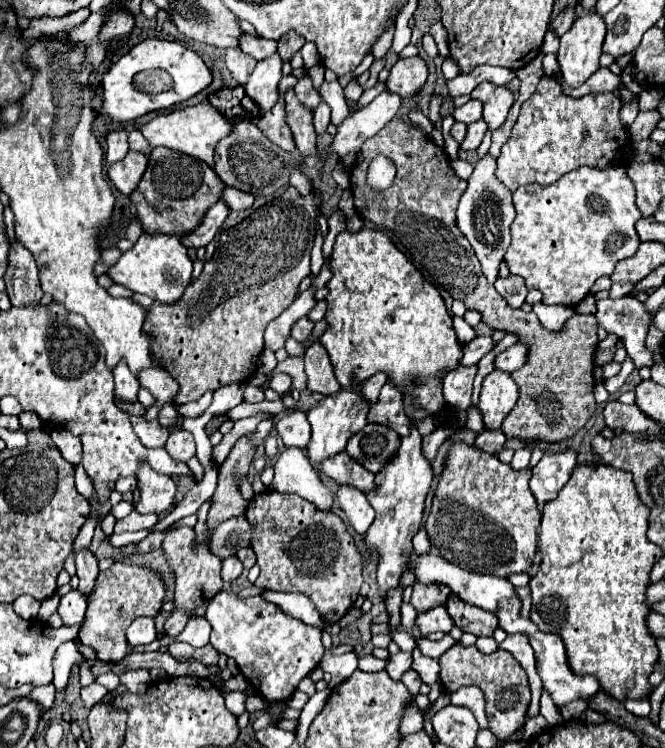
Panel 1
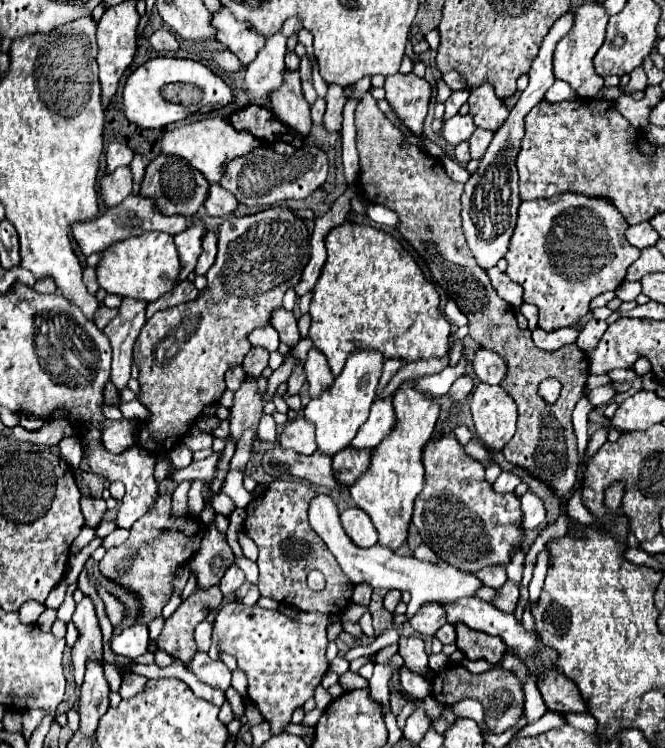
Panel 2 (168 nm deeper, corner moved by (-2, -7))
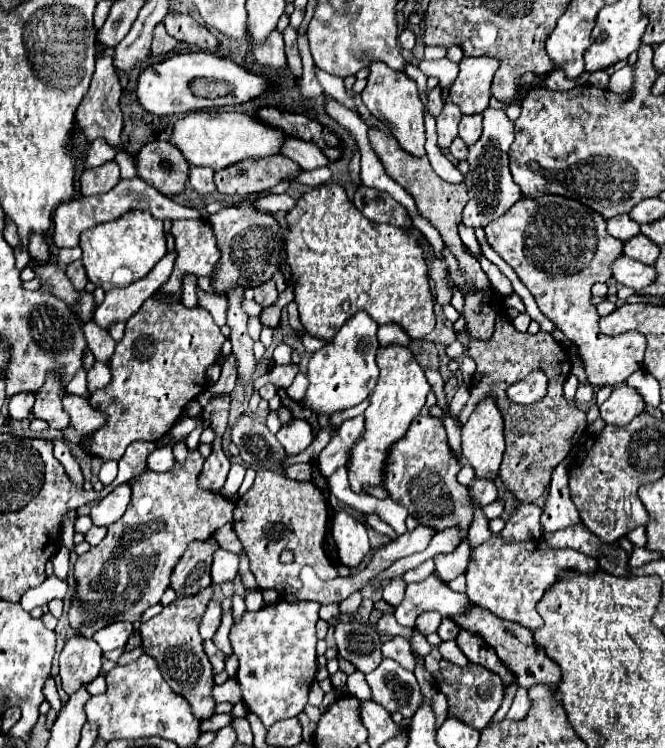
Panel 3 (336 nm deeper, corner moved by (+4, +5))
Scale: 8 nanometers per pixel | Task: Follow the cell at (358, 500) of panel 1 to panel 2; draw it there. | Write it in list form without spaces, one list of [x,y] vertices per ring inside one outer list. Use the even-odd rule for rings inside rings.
[[[347,508],[341,514],[341,522],[343,522],[345,532],[357,546],[369,548],[369,546],[377,544],[377,530],[375,530],[369,514],[363,512],[361,508]]]

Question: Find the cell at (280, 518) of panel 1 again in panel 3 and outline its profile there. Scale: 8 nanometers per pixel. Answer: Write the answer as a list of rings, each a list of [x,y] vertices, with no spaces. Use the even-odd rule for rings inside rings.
[[[259,470],[253,486],[235,502],[233,528],[249,558],[249,570],[263,590],[275,588],[279,594],[299,590],[299,568],[303,566],[313,566],[321,580],[337,578],[337,568],[323,550],[327,502],[321,490],[311,482],[299,484],[295,480],[287,480],[281,472]],[[283,550],[291,550],[295,554],[291,564],[279,562],[279,554]]]

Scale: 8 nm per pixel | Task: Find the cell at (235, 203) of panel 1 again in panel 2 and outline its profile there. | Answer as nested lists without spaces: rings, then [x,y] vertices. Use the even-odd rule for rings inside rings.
[[[211,184],[209,188],[209,200],[205,200],[205,210],[209,216],[229,216],[239,208],[239,202],[221,188],[219,184]]]

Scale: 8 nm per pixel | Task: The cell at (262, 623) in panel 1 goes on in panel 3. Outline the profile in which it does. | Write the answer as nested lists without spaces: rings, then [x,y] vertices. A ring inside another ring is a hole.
[[[281,600],[259,612],[245,612],[241,622],[231,628],[231,646],[239,658],[237,680],[243,700],[265,728],[271,728],[279,720],[299,716],[307,704],[307,694],[317,672],[315,624],[319,620],[319,608],[315,602],[287,604]]]

